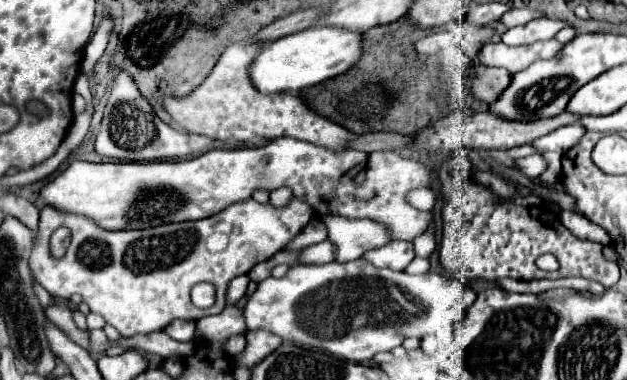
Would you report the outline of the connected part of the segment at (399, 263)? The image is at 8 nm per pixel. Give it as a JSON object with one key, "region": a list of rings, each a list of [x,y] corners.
{"region":[[[391,241],[383,247],[363,253],[363,259],[367,259],[371,265],[397,271],[404,270],[413,257],[415,257],[415,251],[413,251],[413,243],[409,241]]]}

